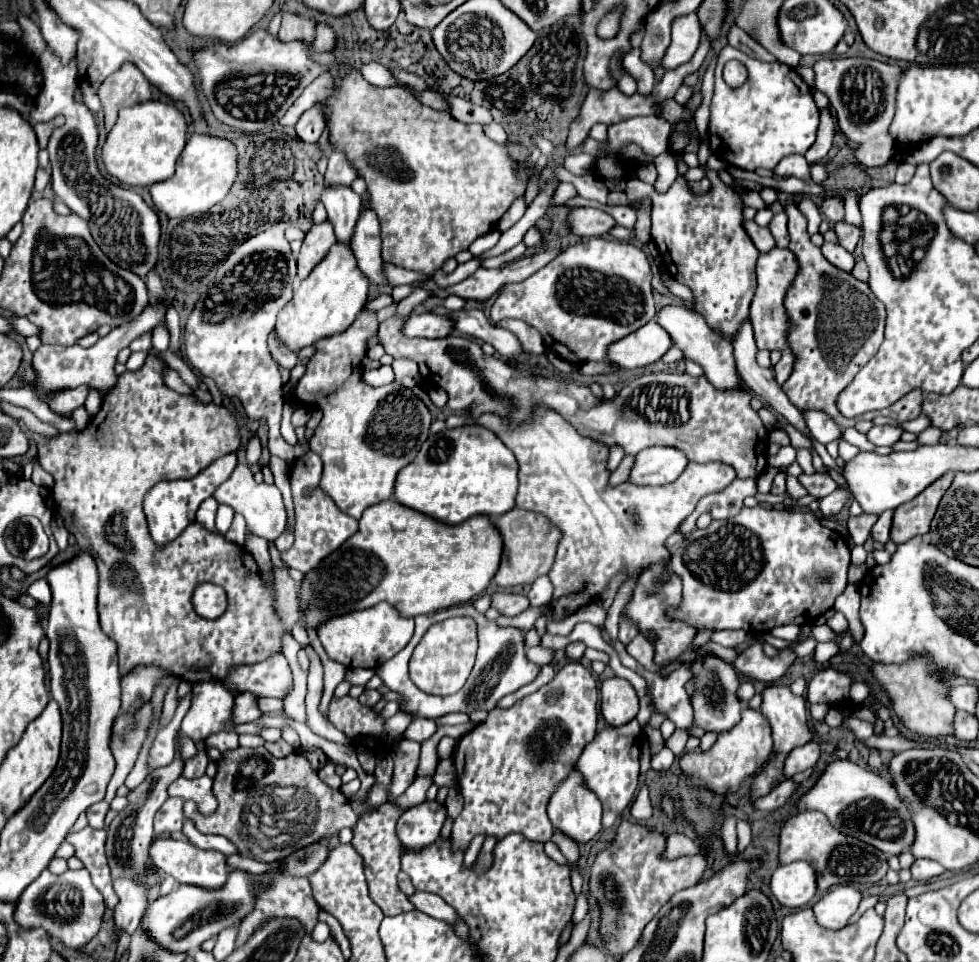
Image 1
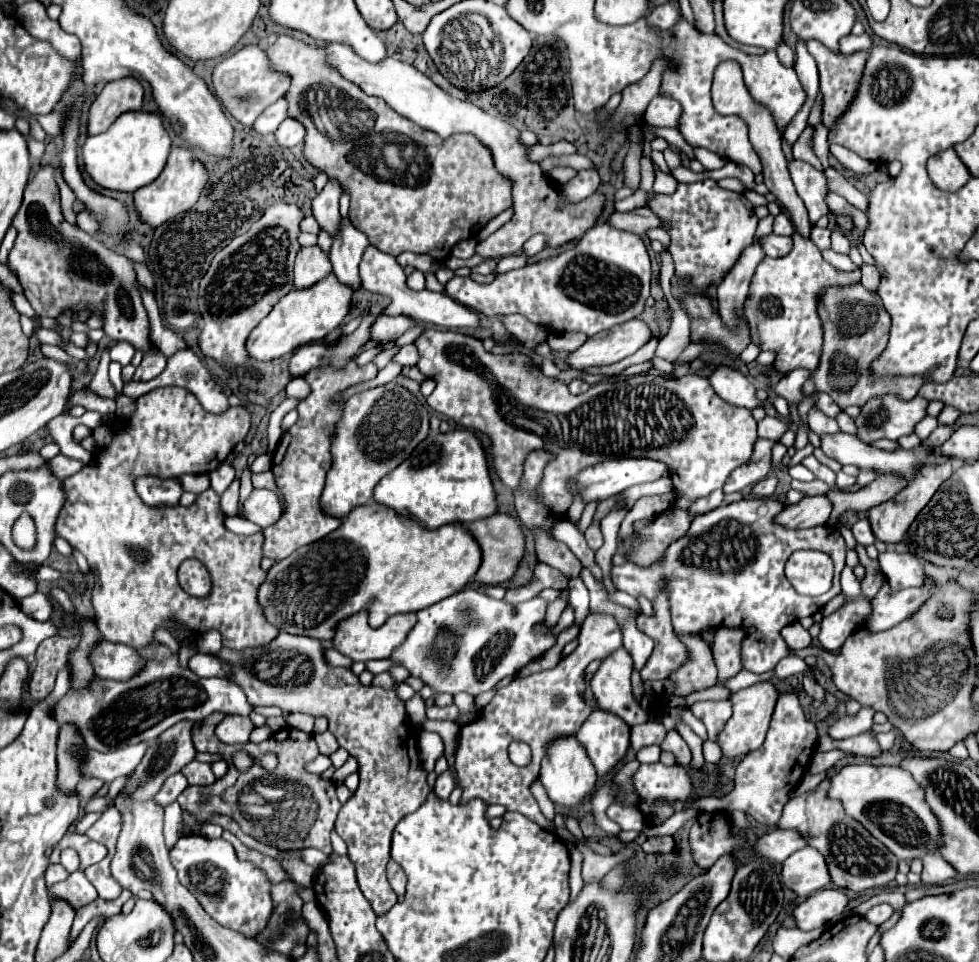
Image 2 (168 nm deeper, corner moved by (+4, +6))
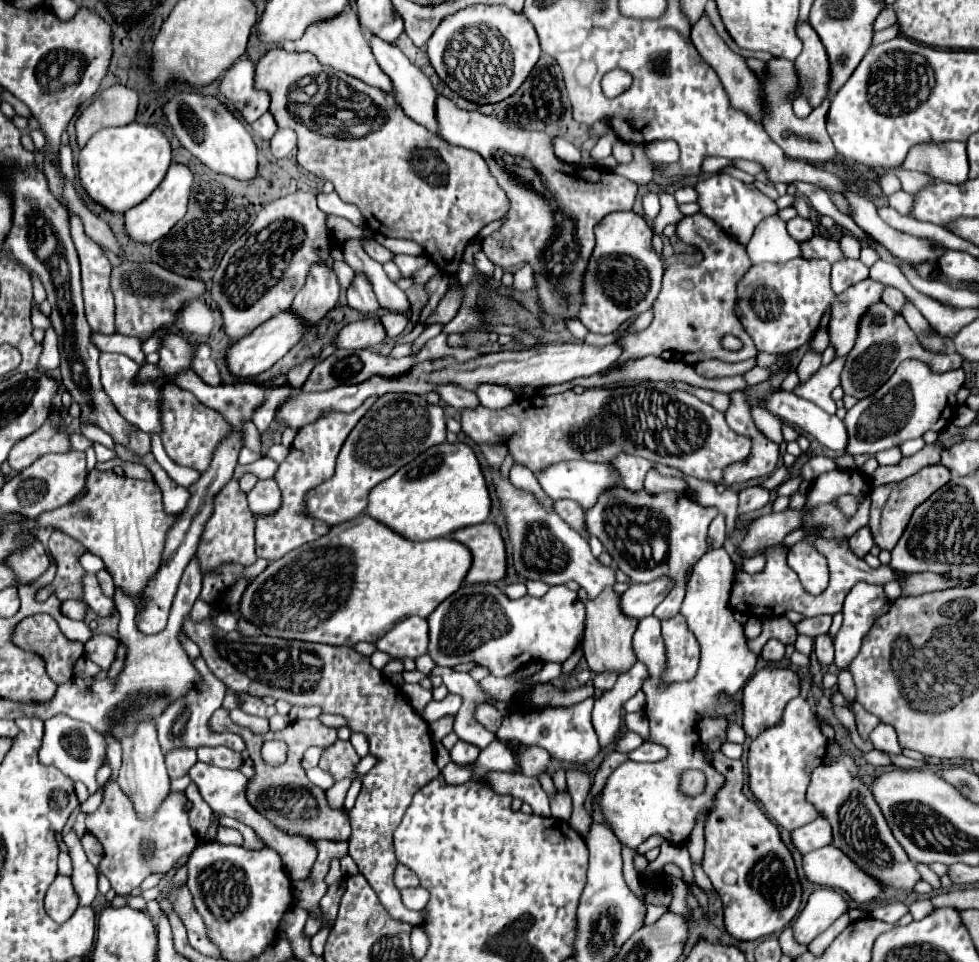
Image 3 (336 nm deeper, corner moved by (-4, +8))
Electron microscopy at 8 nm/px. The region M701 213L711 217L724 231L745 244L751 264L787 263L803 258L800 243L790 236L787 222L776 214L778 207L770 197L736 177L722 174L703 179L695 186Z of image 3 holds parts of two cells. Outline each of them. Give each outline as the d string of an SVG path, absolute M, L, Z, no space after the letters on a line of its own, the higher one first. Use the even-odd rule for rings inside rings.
M712 175L699 181L695 188L699 196L697 203L701 207L701 213L711 217L718 226L733 235L736 240L741 240L743 244L750 242L762 219L776 214L779 210L775 201L759 191L754 184L744 183L730 175Z
M777 214L766 216L745 244L751 264L787 263L803 258L800 243L790 236L787 222Z

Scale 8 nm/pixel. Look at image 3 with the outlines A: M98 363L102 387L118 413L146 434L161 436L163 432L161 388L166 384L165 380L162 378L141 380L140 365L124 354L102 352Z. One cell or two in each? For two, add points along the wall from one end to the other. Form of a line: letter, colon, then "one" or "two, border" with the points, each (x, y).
A: one

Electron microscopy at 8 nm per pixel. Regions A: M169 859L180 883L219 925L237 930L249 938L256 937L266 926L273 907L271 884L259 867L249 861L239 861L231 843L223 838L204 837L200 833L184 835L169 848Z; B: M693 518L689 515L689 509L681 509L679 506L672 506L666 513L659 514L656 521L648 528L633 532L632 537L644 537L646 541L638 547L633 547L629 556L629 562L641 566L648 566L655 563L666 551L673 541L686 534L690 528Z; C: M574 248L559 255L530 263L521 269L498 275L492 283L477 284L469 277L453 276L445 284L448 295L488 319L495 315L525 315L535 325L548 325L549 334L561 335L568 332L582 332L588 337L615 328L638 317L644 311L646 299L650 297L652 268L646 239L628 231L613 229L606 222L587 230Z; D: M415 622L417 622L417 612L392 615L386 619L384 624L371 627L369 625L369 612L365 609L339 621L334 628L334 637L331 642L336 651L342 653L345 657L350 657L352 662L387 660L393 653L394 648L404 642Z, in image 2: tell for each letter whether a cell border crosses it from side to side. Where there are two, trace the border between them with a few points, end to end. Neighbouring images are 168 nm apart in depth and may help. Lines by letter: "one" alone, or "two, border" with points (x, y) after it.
A: one
B: one
C: one
D: one

